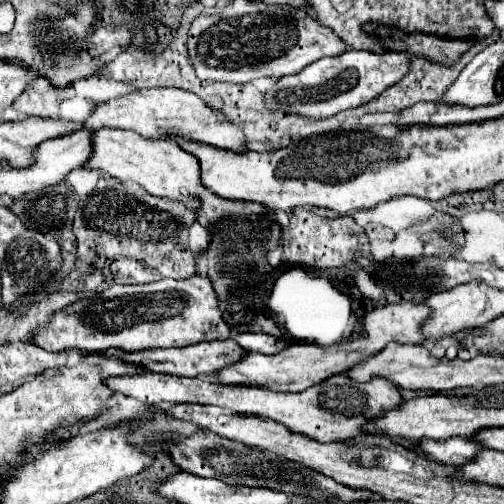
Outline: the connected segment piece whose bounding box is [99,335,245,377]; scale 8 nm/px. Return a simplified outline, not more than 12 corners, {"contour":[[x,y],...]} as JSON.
{"contour":[[233,341],[183,349],[99,353],[145,371],[209,375],[237,363],[245,349]]}

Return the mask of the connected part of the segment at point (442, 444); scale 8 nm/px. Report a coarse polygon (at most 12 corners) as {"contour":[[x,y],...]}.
{"contour":[[419,439],[415,453],[461,465],[483,447],[473,439]]}

